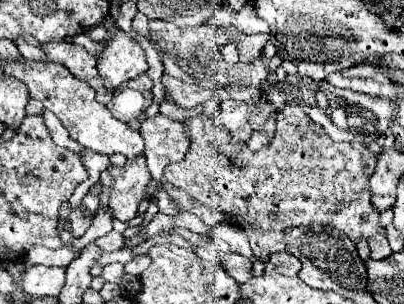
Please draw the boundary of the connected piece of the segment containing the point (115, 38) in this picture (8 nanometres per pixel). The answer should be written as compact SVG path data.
M111 16L103 20L103 26L107 28L107 32L113 32L113 36L107 42L103 60L97 64L97 68L107 82L107 88L113 92L119 84L147 72L149 64L141 44L127 36Z

